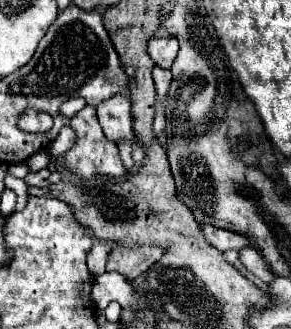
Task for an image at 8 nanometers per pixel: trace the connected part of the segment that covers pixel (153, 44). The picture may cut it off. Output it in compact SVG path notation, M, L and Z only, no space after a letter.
M163 35L163 37L153 37L147 43L147 53L159 65L161 69L171 69L175 57L179 51L179 41L175 41L173 35Z

